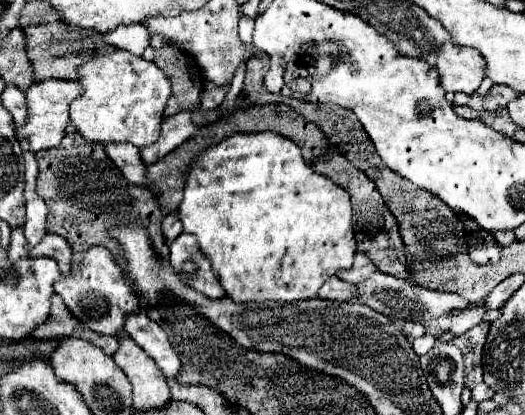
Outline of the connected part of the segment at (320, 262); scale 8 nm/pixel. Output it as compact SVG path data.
M234 133L226 139L222 139L220 143L204 149L196 157L196 161L190 165L190 171L186 175L184 199L178 205L178 217L184 225L184 233L196 235L200 251L212 261L212 269L220 275L222 289L234 303L252 303L252 301L270 301L270 299L290 303L290 301L298 301L298 299L312 299L312 297L316 297L318 289L322 287L322 283L328 277L332 277L338 269L348 269L352 265L352 259L356 253L350 195L344 189L340 189L338 185L334 185L334 181L330 183L326 177L320 177L310 165L306 165L298 145L294 145L294 141L290 141L278 133Z

